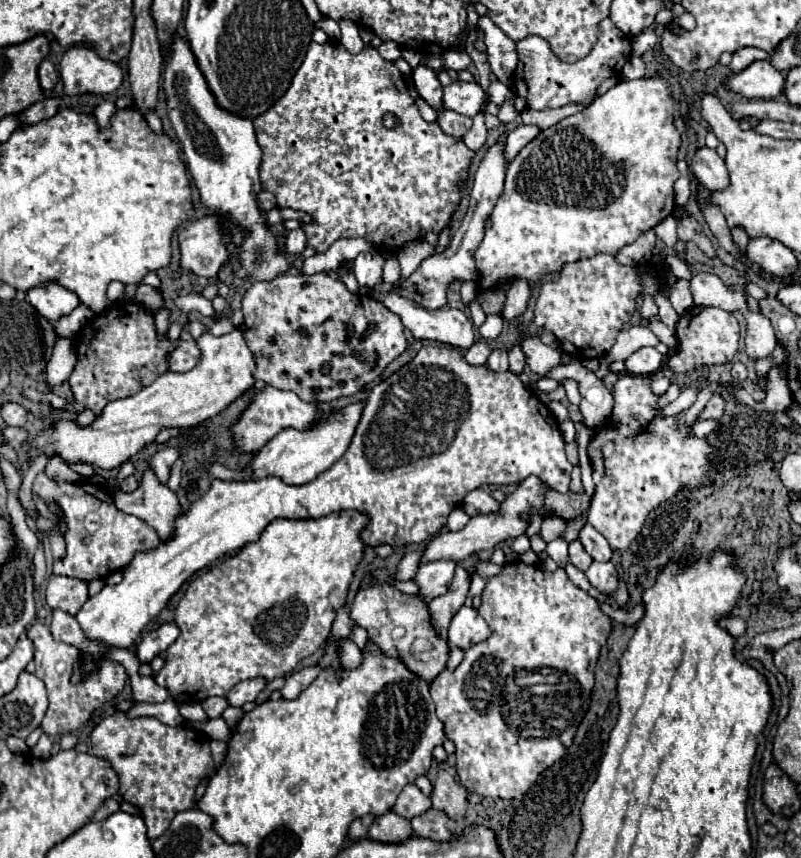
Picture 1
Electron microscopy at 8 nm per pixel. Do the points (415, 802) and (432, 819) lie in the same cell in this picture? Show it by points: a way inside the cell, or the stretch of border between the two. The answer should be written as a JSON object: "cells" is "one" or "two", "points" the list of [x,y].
{"cells":"two","points":[[410,821],[411,818],[419,816],[419,814],[424,814],[425,812],[427,812],[427,810],[429,810],[429,808],[432,807]]}

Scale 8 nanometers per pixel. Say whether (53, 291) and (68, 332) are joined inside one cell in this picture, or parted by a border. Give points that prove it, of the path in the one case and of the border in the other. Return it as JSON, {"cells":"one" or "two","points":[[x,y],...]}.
{"cells":"two","points":[[53,323],[57,322],[59,318],[71,314],[82,303]]}

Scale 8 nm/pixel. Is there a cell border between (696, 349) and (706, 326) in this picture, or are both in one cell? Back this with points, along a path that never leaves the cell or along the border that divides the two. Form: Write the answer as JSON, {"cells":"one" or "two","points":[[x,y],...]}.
{"cells":"one","points":[[690,348],[696,341]]}

